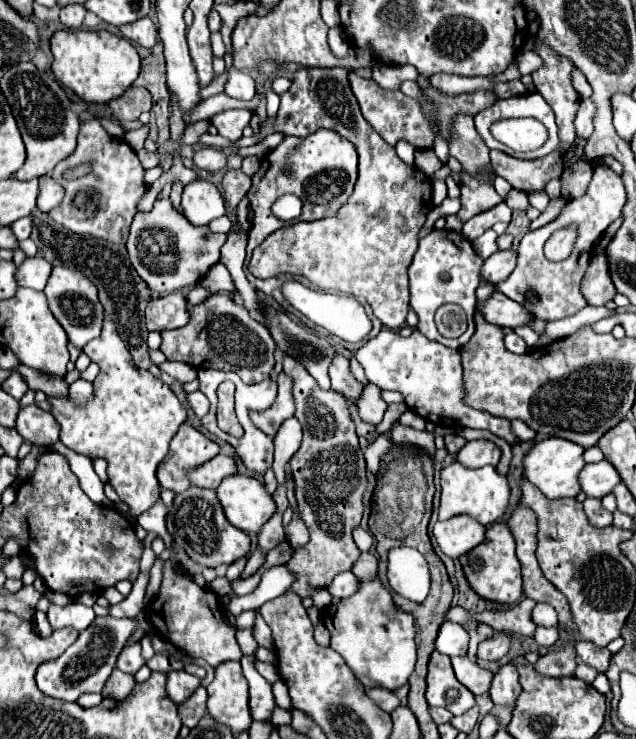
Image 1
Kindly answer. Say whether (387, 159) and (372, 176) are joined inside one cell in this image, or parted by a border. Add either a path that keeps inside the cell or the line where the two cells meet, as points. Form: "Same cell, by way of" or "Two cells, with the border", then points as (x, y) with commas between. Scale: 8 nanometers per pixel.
Same cell, by way of (375, 164)

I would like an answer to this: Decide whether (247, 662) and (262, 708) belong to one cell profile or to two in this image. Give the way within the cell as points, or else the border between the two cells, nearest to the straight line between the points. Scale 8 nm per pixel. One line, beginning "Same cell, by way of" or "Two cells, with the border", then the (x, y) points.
Same cell, by way of (266, 700)

